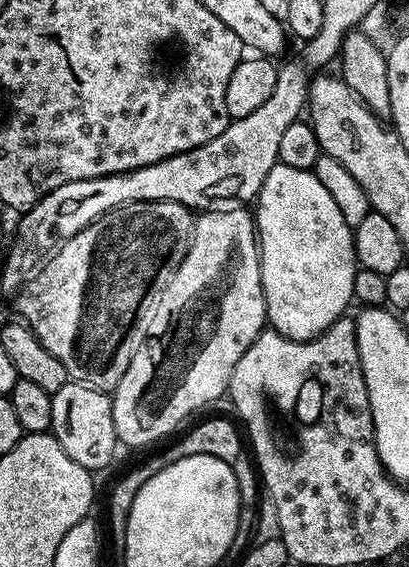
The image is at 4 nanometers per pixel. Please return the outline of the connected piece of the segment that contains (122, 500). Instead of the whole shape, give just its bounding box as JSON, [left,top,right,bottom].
[109,418,243,537]

